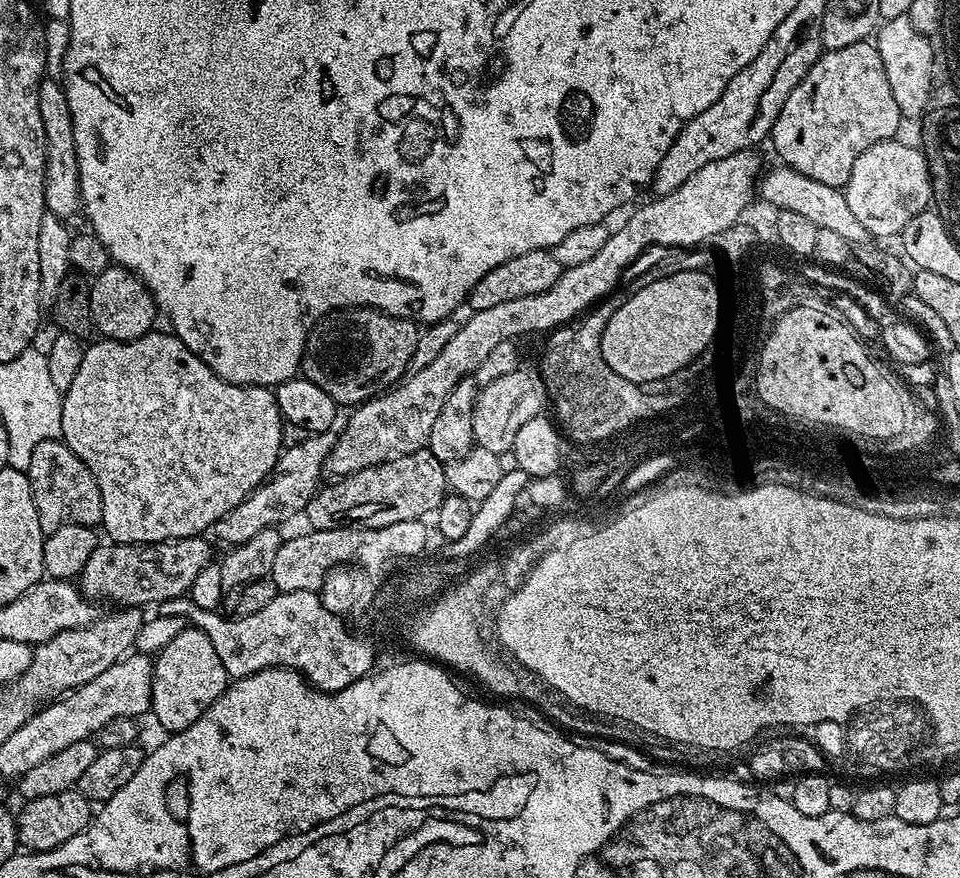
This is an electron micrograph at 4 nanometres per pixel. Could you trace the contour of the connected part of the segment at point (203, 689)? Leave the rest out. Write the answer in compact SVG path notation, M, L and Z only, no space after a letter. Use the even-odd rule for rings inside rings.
M186 626L173 641L155 653L151 715L156 715L165 733L186 730L186 726L206 714L208 707L228 689L229 683L226 666L222 666L222 658L218 658L218 650L214 650L210 638L206 638L202 630Z

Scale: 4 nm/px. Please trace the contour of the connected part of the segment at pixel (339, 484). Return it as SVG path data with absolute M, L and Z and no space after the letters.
M427 448L414 454L399 456L378 466L358 470L349 476L339 477L332 485L321 487L304 507L303 515L308 516L307 527L321 532L334 530L338 526L339 516L352 516L359 508L368 508L371 504L385 504L398 520L424 520L439 509L450 489L446 482L444 463Z

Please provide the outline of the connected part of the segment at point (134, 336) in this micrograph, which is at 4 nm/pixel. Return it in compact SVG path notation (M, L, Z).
M110 266L102 270L90 284L90 314L92 327L101 337L109 340L137 340L153 331L158 317L156 299L152 291L129 268Z

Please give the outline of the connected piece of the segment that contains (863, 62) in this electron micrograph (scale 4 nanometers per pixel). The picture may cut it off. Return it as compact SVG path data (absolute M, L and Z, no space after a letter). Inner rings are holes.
M863 40L854 42L854 46L830 48L820 53L819 58L810 66L806 78L790 90L786 106L778 114L770 133L770 144L776 147L783 163L795 172L814 178L814 182L826 182L826 186L843 189L858 156L868 147L884 140L884 84L886 66L878 54L875 43Z

